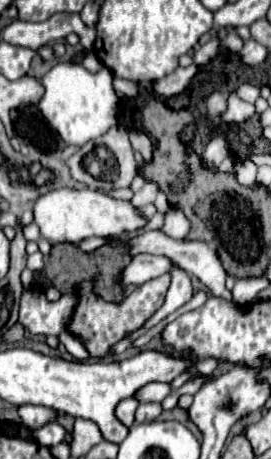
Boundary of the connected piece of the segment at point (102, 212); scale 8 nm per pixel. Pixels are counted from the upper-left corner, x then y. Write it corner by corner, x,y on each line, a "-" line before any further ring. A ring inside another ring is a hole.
55,188
39,196
33,204
35,224
41,230
41,236
49,242
81,242
93,236
119,236
125,230
135,230
145,224
145,218
133,208
131,202
115,200
101,190
73,190
73,188

